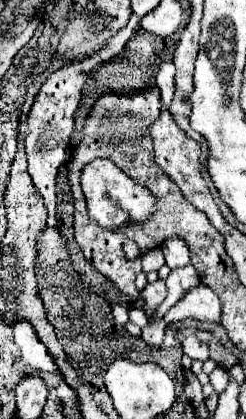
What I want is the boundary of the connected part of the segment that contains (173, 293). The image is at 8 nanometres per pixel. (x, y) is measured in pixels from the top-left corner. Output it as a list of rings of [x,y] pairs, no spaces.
[[[192,265],[174,269],[174,271],[168,275],[168,279],[166,279],[168,297],[162,301],[157,308],[156,313],[149,321],[155,322],[163,318],[168,310],[176,305],[176,301],[180,301],[182,295],[186,295],[186,291],[198,287],[200,283],[202,283],[202,281],[200,281],[200,275],[194,271]]]

